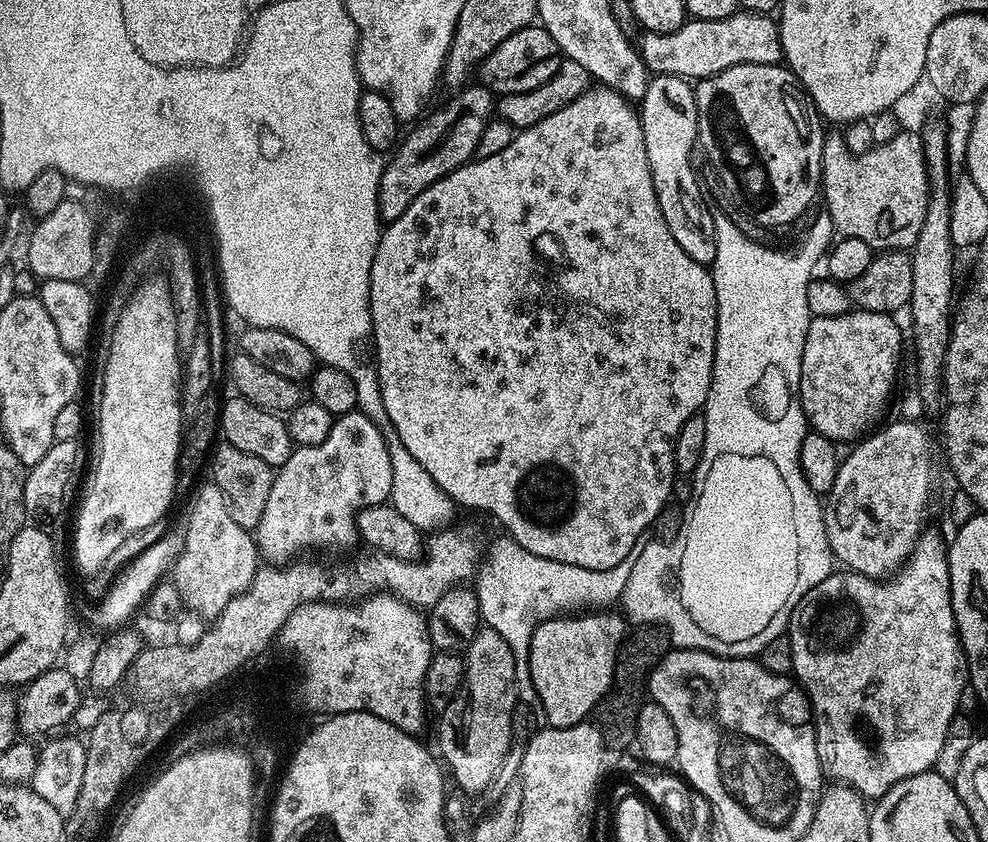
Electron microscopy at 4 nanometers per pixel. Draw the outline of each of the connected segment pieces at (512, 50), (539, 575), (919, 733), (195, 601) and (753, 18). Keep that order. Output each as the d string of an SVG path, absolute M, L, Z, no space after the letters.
M529 26L510 34L506 42L498 47L482 61L482 83L493 93L500 92L508 98L514 98L523 92L538 90L546 82L550 82L558 74L562 63L562 53L558 42L550 38L550 34L542 26Z
M503 538L490 548L486 565L479 571L478 581L480 585L474 588L477 604L480 607L480 619L487 627L492 628L502 638L506 638L506 646L514 654L514 662L520 660L520 668L524 668L524 644L530 645L530 638L534 630L540 625L541 620L551 620L553 616L563 613L565 610L578 610L582 604L612 604L623 597L626 590L626 581L642 555L645 541L643 539L634 542L634 550L618 562L618 566L610 566L610 570L586 570L586 566L570 566L562 562L554 562L550 558L538 558L538 554L530 554L518 542L511 538Z
M931 530L921 532L916 549L903 568L885 579L874 580L853 571L847 575L844 580L847 599L857 613L864 612L864 625L859 625L854 636L856 641L849 646L848 652L815 652L808 648L809 601L800 600L790 614L786 629L790 654L794 658L791 675L804 689L812 710L821 773L832 779L829 781L853 788L865 798L879 798L898 782L935 769L942 742L946 742L946 730L950 730L950 722L958 715L959 708L956 707L964 696L964 688L966 692L970 684L968 659L956 631L948 544L938 533Z
M205 482L197 490L196 505L188 516L184 549L175 557L174 583L183 603L199 606L205 613L219 614L230 598L248 589L256 577L257 567L258 549L253 533L249 529L240 528L238 522L230 518L222 490L218 490L216 484Z
M737 10L732 13L731 16L722 18L721 20L697 20L695 18L685 19L682 27L673 32L649 32L643 33L644 37L641 38L640 44L638 40L638 51L642 62L648 67L649 73L657 76L683 76L692 82L699 82L705 80L708 76L718 74L722 70L726 70L730 66L738 66L739 64L779 64L782 60L782 53L780 50L780 30L777 21L772 16L759 16L753 12L745 12L743 10Z

